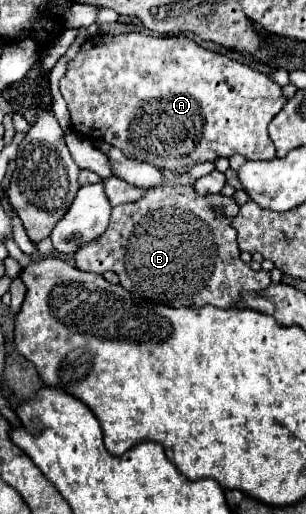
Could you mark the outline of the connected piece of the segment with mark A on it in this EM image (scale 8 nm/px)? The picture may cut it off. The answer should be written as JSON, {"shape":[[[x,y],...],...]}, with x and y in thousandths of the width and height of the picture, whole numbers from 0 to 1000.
{"shape":[[[461,62],[389,66],[389,70],[317,66],[291,78],[278,78],[271,89],[258,93],[252,109],[219,125],[219,140],[193,156],[193,171],[199,171],[199,183],[219,198],[219,210],[232,218],[232,241],[258,261],[337,272],[337,276],[389,288],[415,307],[441,307],[441,311],[461,311],[461,315],[480,315],[480,319],[507,323],[513,331],[559,331],[572,339],[605,339],[624,323],[703,311],[716,304],[748,307],[761,300],[788,300],[807,311],[892,311],[899,307],[899,284],[892,284],[892,276],[873,261],[873,245],[892,233],[892,226],[938,198],[938,191],[918,179],[918,167],[899,163],[873,144],[853,144],[846,136],[794,128],[775,117],[755,117],[755,113],[716,105],[716,101],[670,97],[637,78],[624,78],[611,70],[480,70],[480,66],[461,66]]]}

